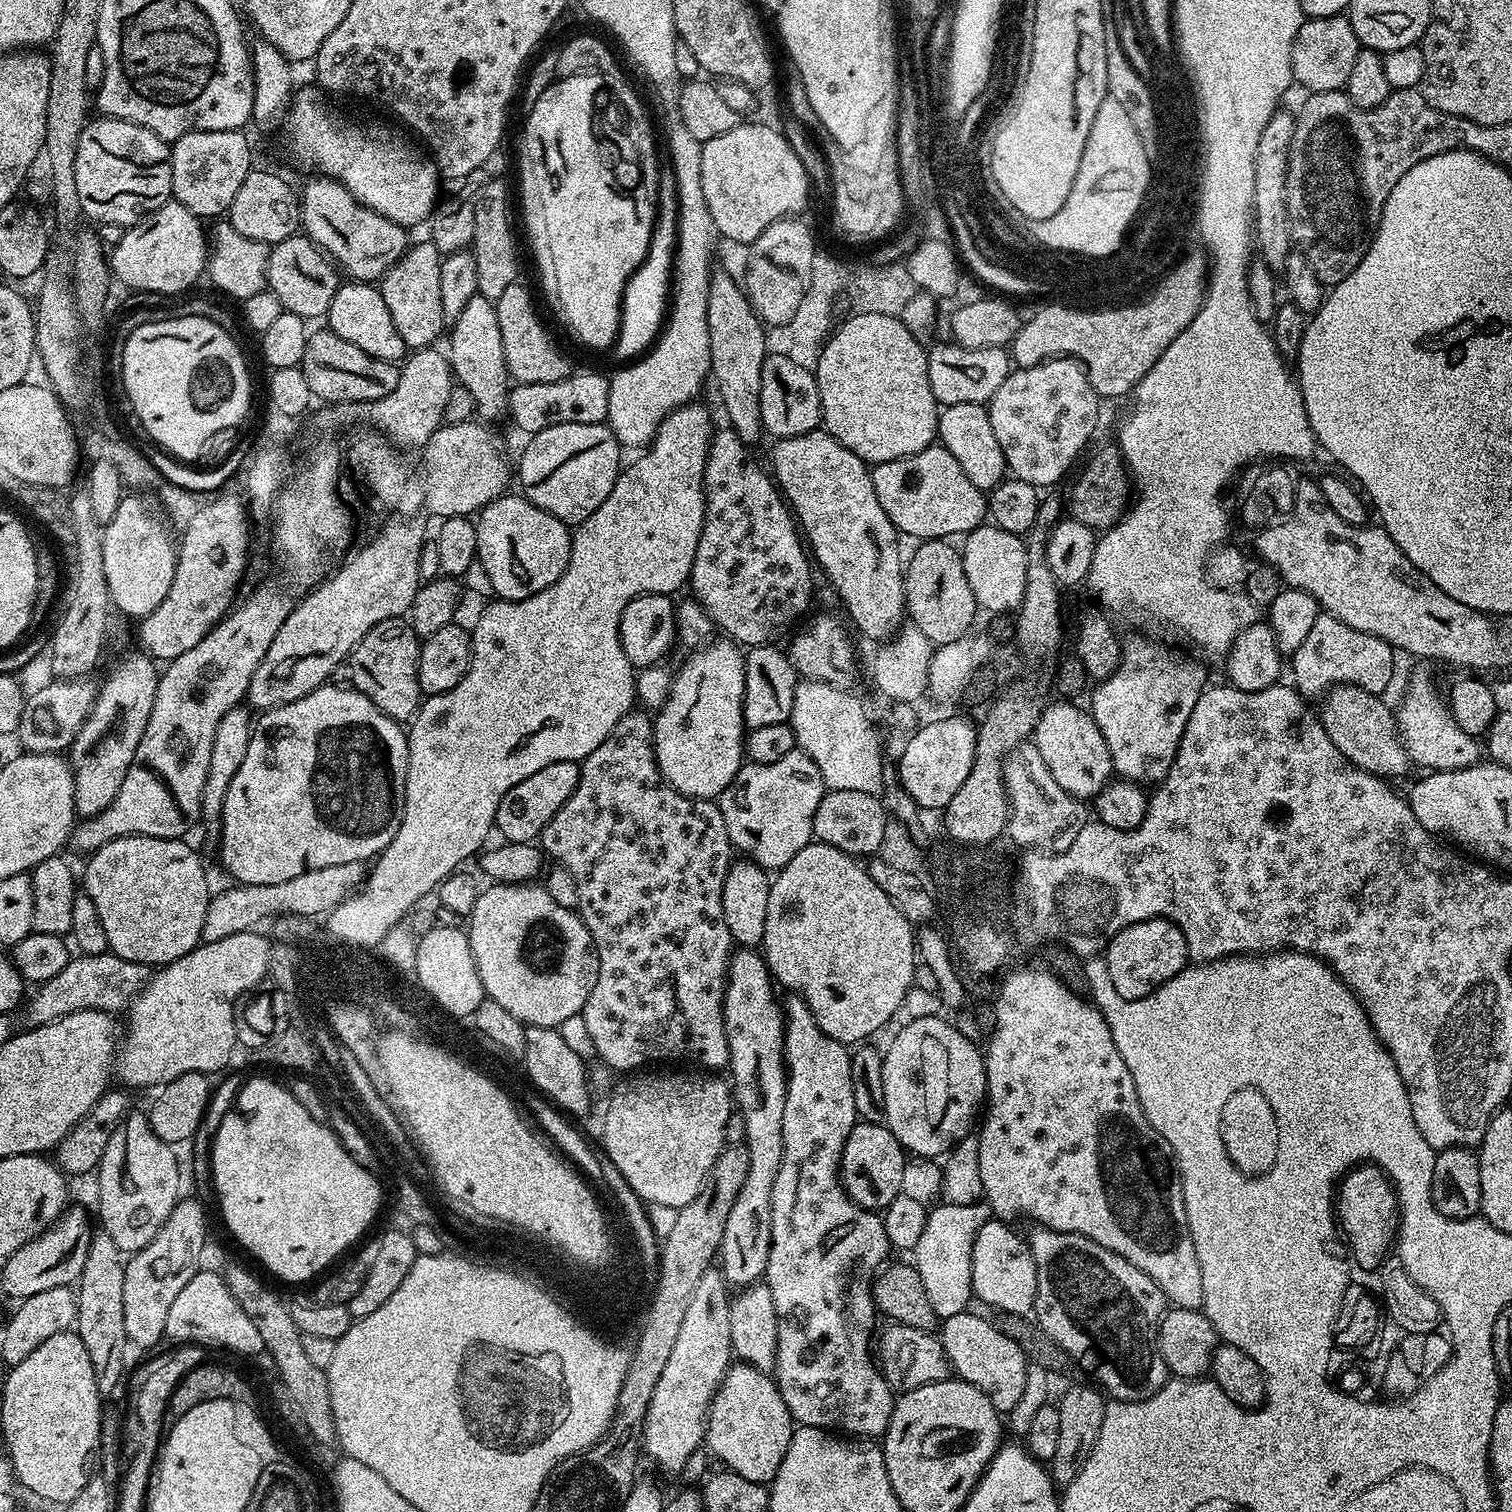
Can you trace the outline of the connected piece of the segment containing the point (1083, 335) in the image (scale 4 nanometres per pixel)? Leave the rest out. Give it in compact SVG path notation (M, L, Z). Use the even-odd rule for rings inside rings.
M1203 251L1192 252L1189 256L1181 255L1172 269L1172 280L1160 288L1160 296L1152 300L1152 304L1144 304L1144 308L1132 308L1126 306L1099 307L1095 310L1085 310L1083 308L1067 307L1063 303L1051 302L1045 308L1040 308L1032 317L1025 319L1016 331L1016 337L1010 345L1010 356L1019 367L1029 368L1035 364L1041 364L1043 360L1053 358L1075 358L1084 365L1088 381L1094 386L1097 396L1107 398L1107 396L1127 397L1133 391L1144 375L1158 362L1158 358L1194 322L1194 314L1204 301L1204 293L1208 290L1208 278L1210 275L1210 260Z

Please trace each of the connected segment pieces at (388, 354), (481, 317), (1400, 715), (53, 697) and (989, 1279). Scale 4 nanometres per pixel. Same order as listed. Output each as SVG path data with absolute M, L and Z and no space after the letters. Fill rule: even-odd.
M344 282L334 294L334 302L330 302L326 317L327 331L338 334L338 338L346 338L346 342L354 342L358 350L366 350L379 360L400 362L405 359L406 349L402 337L390 319L390 310L386 302L382 302L379 287L372 282Z
M477 294L462 306L462 314L450 326L446 355L452 365L453 377L459 387L468 391L475 415L484 422L496 422L508 410L510 377L506 366L506 354L502 354L502 334L498 331L496 305L485 296Z
M1416 676L1408 684L1408 693L1395 709L1396 727L1400 730L1400 739L1408 752L1408 759L1413 765L1421 764L1424 770L1449 772L1455 768L1465 768L1479 764L1482 760L1482 748L1477 737L1466 734L1454 722L1452 709L1445 697L1436 693L1436 688L1424 676Z
M92 678L57 679L33 696L27 697L20 709L20 722L14 733L15 739L20 739L21 749L34 754L60 754L71 749L72 739L84 725L92 703L96 701L98 684L94 681Z
M989 1218L972 1243L972 1290L975 1299L996 1308L997 1313L1013 1312L1016 1316L1023 1316L1033 1311L1036 1302L1036 1267L1032 1252L1027 1243L1016 1232L1011 1232L1009 1225L999 1218Z

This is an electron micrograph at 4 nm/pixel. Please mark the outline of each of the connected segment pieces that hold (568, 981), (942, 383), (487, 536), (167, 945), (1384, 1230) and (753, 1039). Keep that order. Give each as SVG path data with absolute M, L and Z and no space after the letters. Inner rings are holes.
M496 882L488 886L492 888L485 887L474 902L474 910L471 916L467 917L466 931L468 933L468 941L470 942L470 950L474 954L474 962L478 966L478 974L482 978L485 997L498 1002L498 1006L502 1006L510 1014L514 1014L514 1018L521 1020L525 1026L559 1029L561 1026L564 1026L560 1024L574 1019L575 1016L577 1019L583 1013L586 1006L586 998L590 998L590 990L594 990L594 986L598 982L600 959L596 953L596 944L592 941L590 930L584 925L579 915L571 907L568 909L566 905L559 904L546 889L539 888L538 885L539 883L536 882L525 882L523 884L502 884Z
M947 342L927 349L930 390L937 405L971 404L987 405L992 395L1006 382L1010 371L1010 356L1004 348L964 348L961 344Z
M505 494L481 508L475 517L478 563L490 574L493 593L502 600L525 600L558 582L566 570L572 532L554 514L534 506L523 494Z
M115 836L87 857L84 876L82 872L82 892L98 909L109 949L118 958L149 966L163 966L190 954L190 950L201 943L210 891L204 864L188 842L184 838L167 840L153 836Z
M1357 1165L1339 1181L1336 1195L1342 1200L1342 1220L1356 1248L1356 1256L1362 1266L1370 1268L1382 1256L1392 1234L1392 1224L1396 1223L1394 1210L1399 1204L1395 1188L1383 1169L1376 1165Z
M751 948L733 951L728 961L728 975L724 986L724 1033L728 1039L728 1066L732 1072L730 1083L735 1107L745 1122L743 1147L748 1150L746 1182L730 1206L730 1218L726 1218L726 1230L722 1234L718 1264L724 1279L732 1286L751 1286L763 1277L766 1262L770 1258L772 1241L772 1191L774 1178L778 1178L778 1166L782 1166L782 1110L786 1110L786 1090L788 1073L784 1062L784 1009L781 1001L776 1001L772 973L768 971L763 955Z

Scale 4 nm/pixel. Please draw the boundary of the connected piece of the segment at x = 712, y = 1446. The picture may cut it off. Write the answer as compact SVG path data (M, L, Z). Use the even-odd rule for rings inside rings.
M736 1362L729 1367L708 1407L703 1443L727 1471L768 1486L778 1474L778 1466L782 1466L793 1427L792 1415L782 1402L775 1379L763 1368Z

